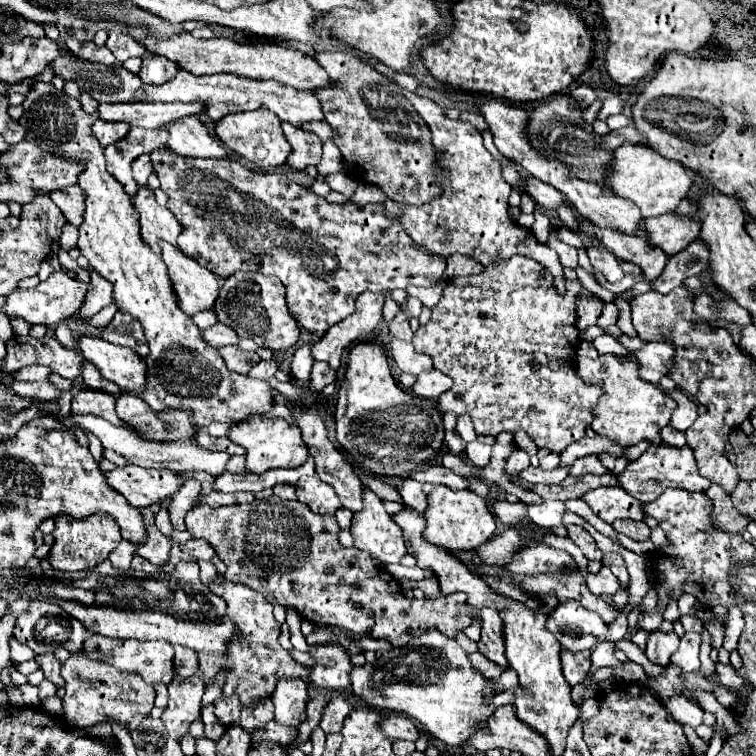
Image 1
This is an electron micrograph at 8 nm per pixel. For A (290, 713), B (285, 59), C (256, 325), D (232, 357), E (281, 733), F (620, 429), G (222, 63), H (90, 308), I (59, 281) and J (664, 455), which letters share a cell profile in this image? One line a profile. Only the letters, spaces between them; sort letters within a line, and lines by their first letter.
A
B G
C
D
E
F
H
I
J

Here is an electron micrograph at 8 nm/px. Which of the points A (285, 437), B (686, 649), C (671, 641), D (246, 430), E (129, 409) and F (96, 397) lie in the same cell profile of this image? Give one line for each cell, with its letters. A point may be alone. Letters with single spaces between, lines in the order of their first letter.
A D
B
C
E
F

